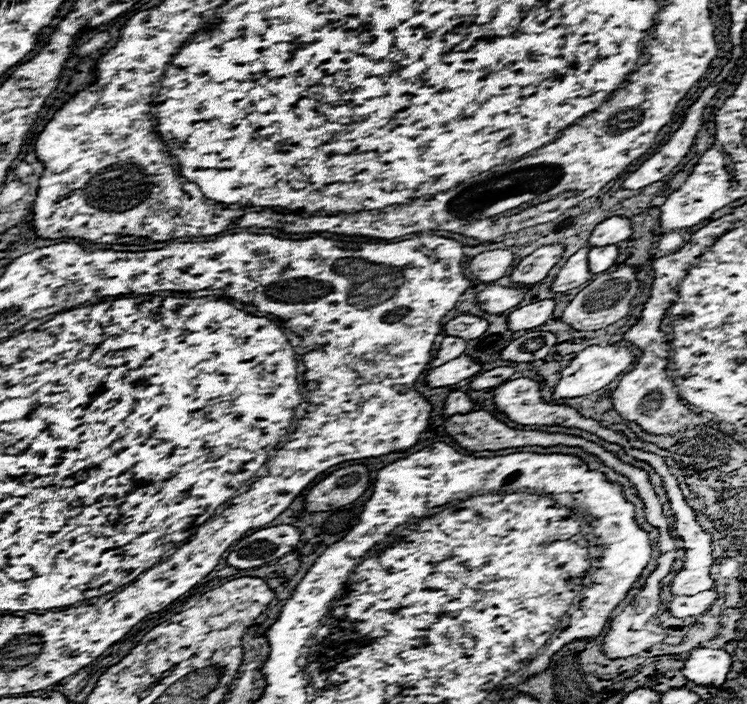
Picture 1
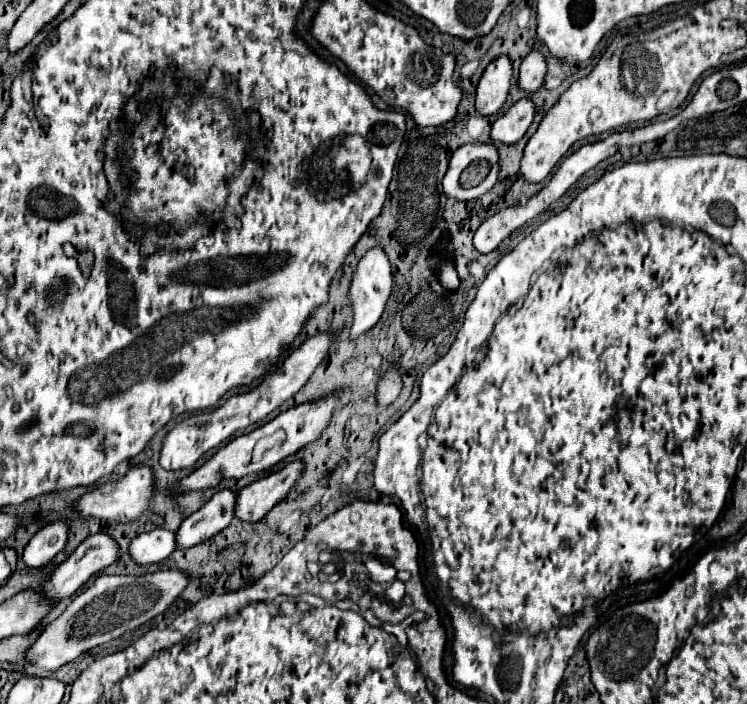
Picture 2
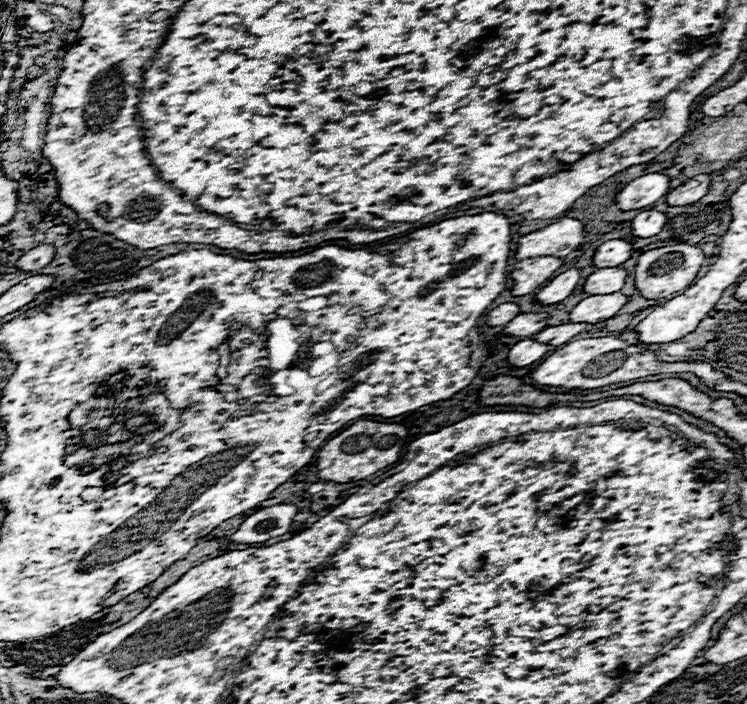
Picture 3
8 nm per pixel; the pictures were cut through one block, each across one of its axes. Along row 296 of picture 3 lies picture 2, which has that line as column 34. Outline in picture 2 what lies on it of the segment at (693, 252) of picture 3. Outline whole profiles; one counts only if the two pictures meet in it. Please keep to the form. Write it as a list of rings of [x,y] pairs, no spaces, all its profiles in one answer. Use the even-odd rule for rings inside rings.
[[[168,568],[146,574],[100,574],[92,586],[78,594],[72,604],[50,622],[28,650],[28,664],[38,674],[54,674],[60,666],[80,658],[84,652],[122,636],[130,628],[162,614],[188,586],[190,572]]]

